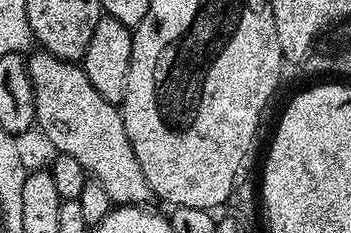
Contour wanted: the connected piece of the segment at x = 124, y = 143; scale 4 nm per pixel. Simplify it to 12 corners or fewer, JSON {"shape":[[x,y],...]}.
{"shape":[[32,51],[35,124],[112,205],[153,193],[122,111],[78,63]]}

